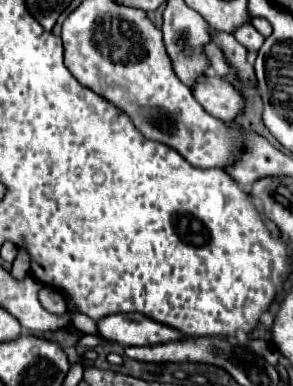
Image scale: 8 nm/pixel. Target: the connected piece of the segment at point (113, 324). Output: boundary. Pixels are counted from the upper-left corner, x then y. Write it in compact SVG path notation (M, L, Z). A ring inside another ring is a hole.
M115 314L115 318L105 318L103 322L97 322L97 326L107 340L119 342L123 346L153 346L185 338L169 326L159 326L159 322L143 318L143 314Z

